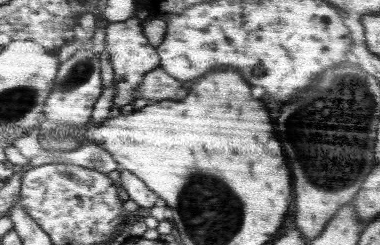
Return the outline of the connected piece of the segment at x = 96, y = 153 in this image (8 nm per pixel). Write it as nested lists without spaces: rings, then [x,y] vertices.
[[[96,142],[83,143],[78,149],[72,151],[60,151],[58,153],[48,153],[43,150],[38,157],[34,157],[28,165],[22,167],[21,173],[30,170],[31,167],[46,165],[47,163],[70,163],[86,169],[98,171],[107,175],[110,171],[116,169],[116,160],[102,146],[98,146]]]

